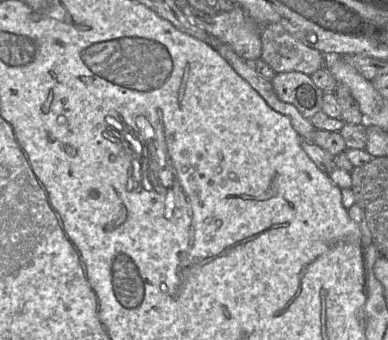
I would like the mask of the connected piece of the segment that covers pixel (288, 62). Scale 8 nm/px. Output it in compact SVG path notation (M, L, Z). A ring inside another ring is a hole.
M279 23L261 25L262 27L262 53L261 57L276 73L302 72L312 75L324 67L324 54L317 49L311 48L292 36Z

